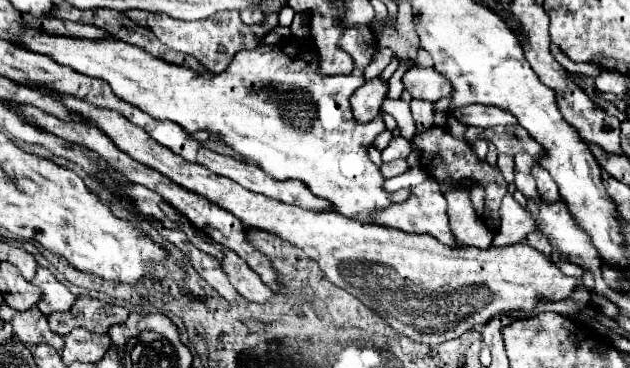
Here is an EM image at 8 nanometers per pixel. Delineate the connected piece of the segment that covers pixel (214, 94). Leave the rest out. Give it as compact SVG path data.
M345 25L339 37L339 49L349 53L355 67L349 75L331 75L325 77L319 73L319 49L307 37L291 37L287 41L275 45L263 45L251 51L239 51L231 65L215 75L215 73L195 73L187 67L165 63L151 53L129 45L121 39L107 37L107 39L77 39L77 37L63 37L51 35L45 31L23 31L23 49L35 51L41 55L51 57L59 65L71 67L83 75L91 75L95 79L103 79L111 85L111 91L131 103L133 107L145 111L155 119L167 119L179 123L187 133L195 131L209 131L219 135L221 141L231 147L235 153L247 157L247 161L259 165L267 175L273 179L299 179L303 181L315 195L327 199L335 211L345 217L353 217L361 223L371 223L371 215L375 211L385 209L389 203L405 201L411 191L401 189L397 193L385 193L381 189L383 175L379 169L373 169L373 161L367 155L367 147L373 144L381 131L386 129L383 117L379 114L371 123L359 125L351 113L349 97L355 93L357 87L365 83L363 71L369 65L373 53L377 51L377 37L369 25Z

